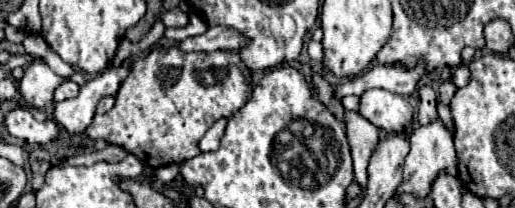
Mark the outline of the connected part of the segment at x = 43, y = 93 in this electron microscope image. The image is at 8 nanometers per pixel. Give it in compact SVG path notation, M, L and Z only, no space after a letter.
M33 60L19 82L19 92L29 106L45 108L53 102L53 92L63 80L65 78L55 74L43 60Z

